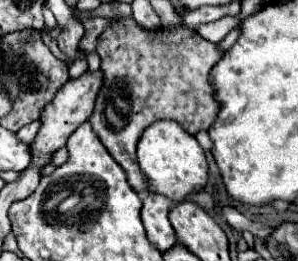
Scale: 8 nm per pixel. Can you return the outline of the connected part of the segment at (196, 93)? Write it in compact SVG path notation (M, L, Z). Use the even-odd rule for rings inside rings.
M133 17L119 21L121 23L113 23L113 27L97 41L105 81L89 123L113 159L125 169L129 185L143 195L145 177L141 175L135 157L141 131L159 119L173 119L191 135L195 135L199 127L209 129L219 111L219 103L215 101L209 83L209 71L225 51L221 51L217 43L205 41L199 33L189 31L183 25L147 31L139 27Z

